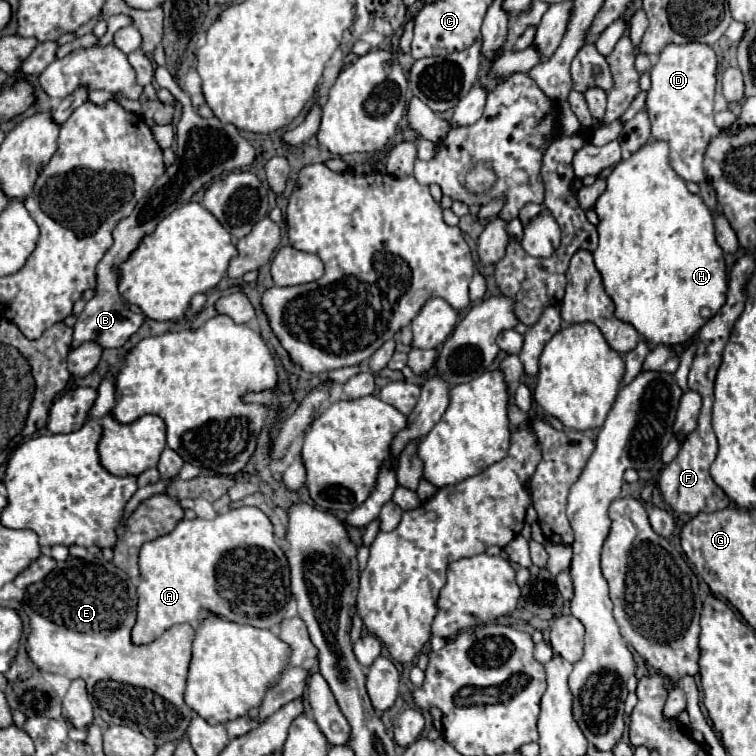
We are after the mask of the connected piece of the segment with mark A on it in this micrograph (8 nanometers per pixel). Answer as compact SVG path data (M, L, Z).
M243 506L229 510L227 514L219 514L213 520L181 520L171 534L143 544L139 552L139 569L141 582L137 586L137 620L131 630L131 642L137 646L157 640L175 624L197 622L203 612L237 624L271 628L285 618L285 606L291 600L287 558L273 536L269 518L259 508Z

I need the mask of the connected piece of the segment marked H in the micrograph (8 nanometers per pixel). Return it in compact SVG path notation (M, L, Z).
M663 140L645 142L629 158L613 166L607 188L595 204L599 216L599 246L593 252L595 268L603 278L605 292L615 302L615 316L629 322L651 346L685 344L705 324L699 310L707 306L717 312L727 296L727 272L723 250L715 242L713 216L697 194L691 194L669 164L669 144Z

